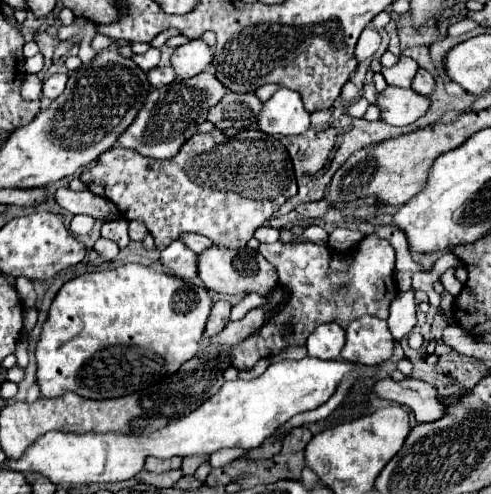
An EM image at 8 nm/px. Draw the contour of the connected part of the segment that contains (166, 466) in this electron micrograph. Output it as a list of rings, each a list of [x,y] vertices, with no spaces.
[[[149,457],[145,461],[145,469],[151,471],[151,473],[165,473],[165,471],[179,469],[179,467],[181,467],[181,459],[179,457],[171,457],[171,459],[155,459],[155,457]]]

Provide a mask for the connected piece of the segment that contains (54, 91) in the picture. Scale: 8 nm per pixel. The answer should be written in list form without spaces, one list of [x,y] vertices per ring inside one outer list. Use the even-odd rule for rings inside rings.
[[[53,73],[43,81],[43,95],[49,99],[57,99],[67,83],[67,75],[65,73]]]

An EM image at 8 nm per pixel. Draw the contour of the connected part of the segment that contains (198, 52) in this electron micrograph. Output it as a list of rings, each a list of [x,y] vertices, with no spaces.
[[[201,39],[189,41],[181,47],[177,47],[171,55],[171,67],[175,69],[177,77],[181,77],[181,79],[199,75],[211,61],[213,61],[213,53],[211,53],[209,45],[203,43]]]

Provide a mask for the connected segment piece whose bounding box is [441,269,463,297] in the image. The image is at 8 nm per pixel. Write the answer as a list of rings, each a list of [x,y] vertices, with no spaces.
[[[449,269],[447,273],[443,273],[443,275],[441,275],[441,283],[443,283],[445,291],[449,291],[453,297],[457,297],[457,295],[461,293],[461,289],[463,289],[463,285],[461,285],[461,283],[455,279],[453,269]]]

